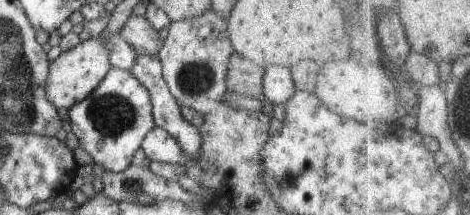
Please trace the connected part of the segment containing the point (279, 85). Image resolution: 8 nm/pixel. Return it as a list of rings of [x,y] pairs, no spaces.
[[[279,65],[265,68],[262,87],[263,96],[269,106],[284,105],[297,92],[291,70]]]

